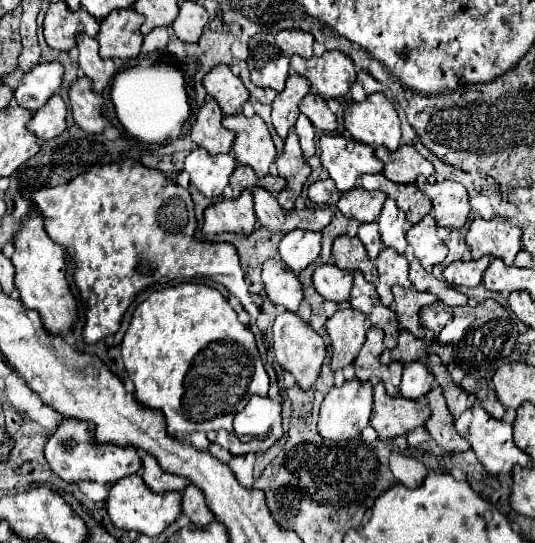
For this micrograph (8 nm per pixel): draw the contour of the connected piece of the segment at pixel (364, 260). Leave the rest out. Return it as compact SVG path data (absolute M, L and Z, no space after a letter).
M349 235L337 237L333 243L333 259L339 269L349 269L349 271L359 269L365 273L367 281L371 283L377 279L377 271L369 261L363 243L357 237L349 237Z

